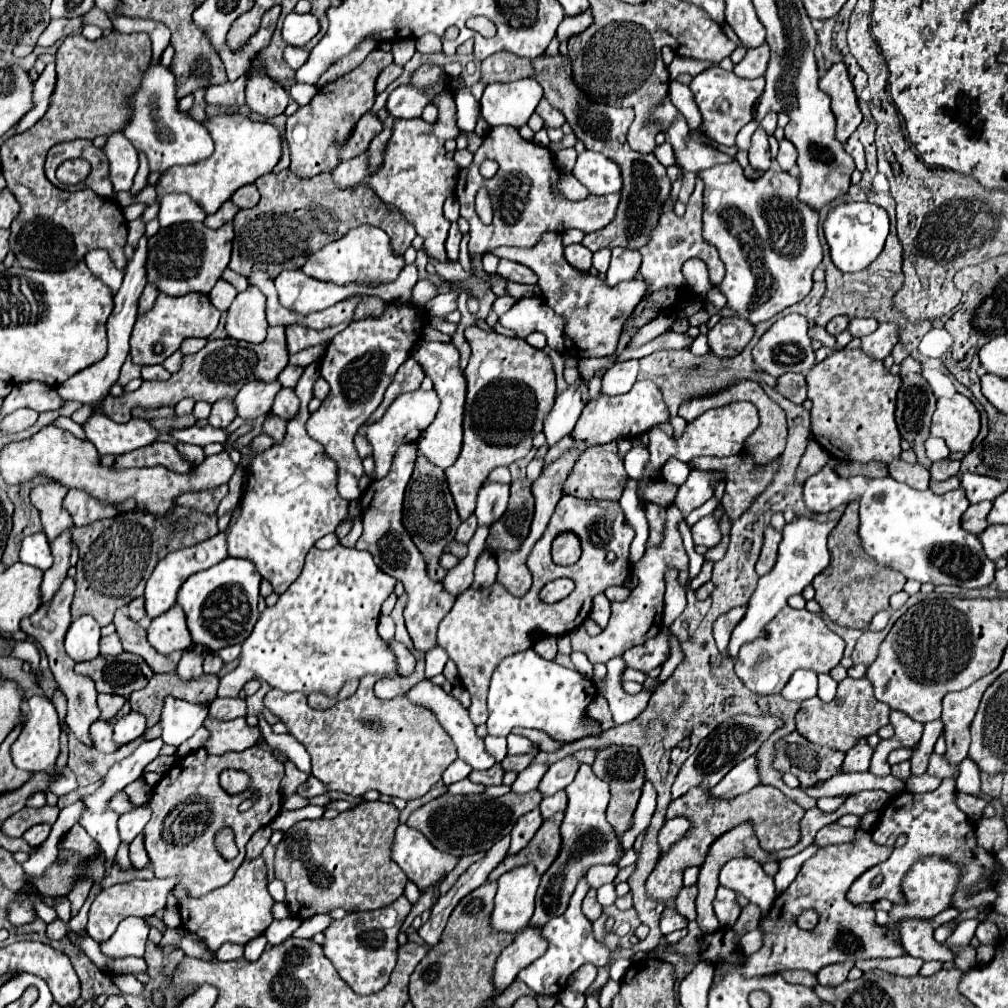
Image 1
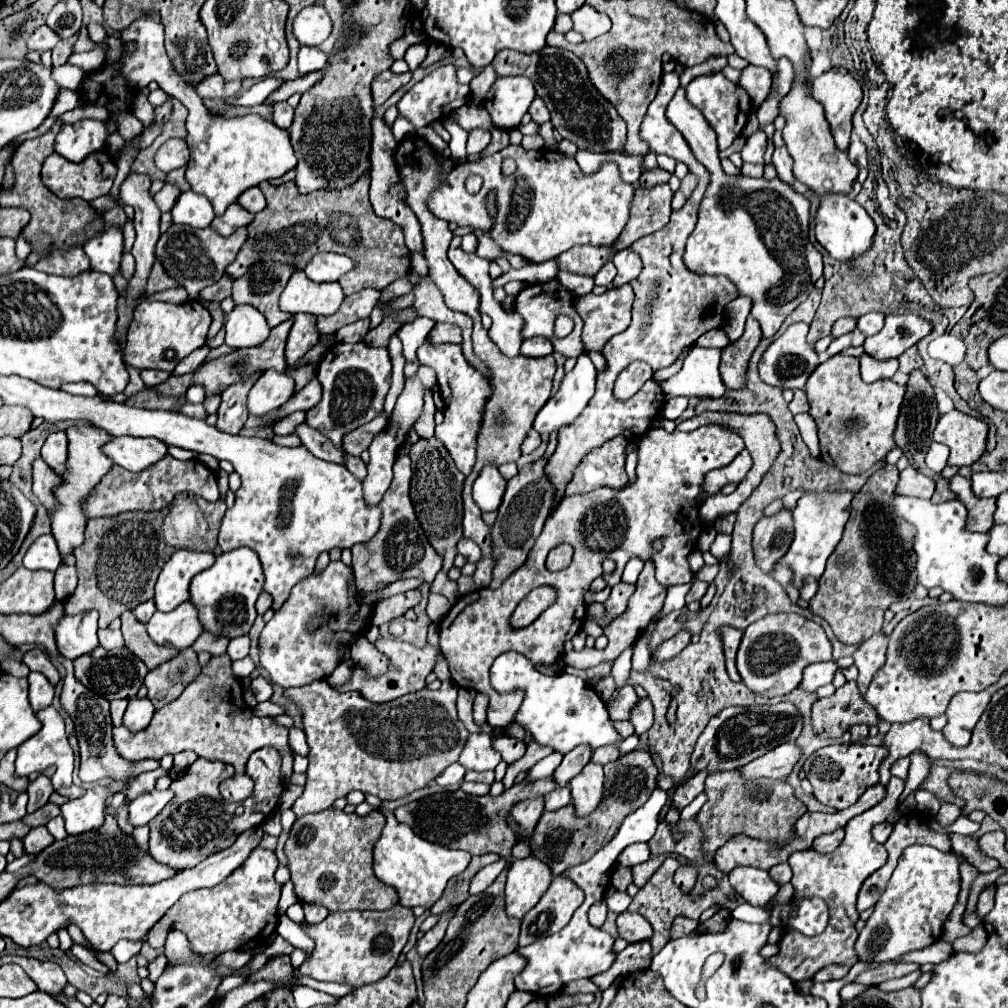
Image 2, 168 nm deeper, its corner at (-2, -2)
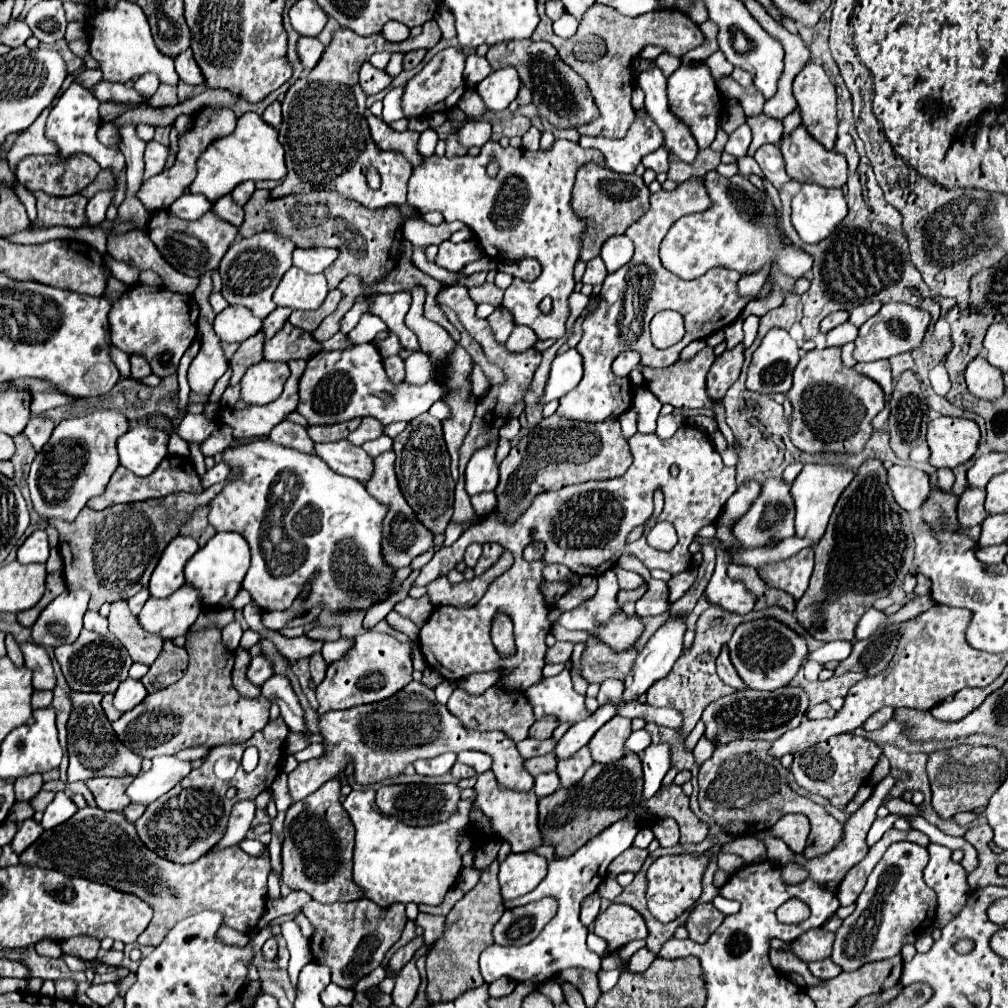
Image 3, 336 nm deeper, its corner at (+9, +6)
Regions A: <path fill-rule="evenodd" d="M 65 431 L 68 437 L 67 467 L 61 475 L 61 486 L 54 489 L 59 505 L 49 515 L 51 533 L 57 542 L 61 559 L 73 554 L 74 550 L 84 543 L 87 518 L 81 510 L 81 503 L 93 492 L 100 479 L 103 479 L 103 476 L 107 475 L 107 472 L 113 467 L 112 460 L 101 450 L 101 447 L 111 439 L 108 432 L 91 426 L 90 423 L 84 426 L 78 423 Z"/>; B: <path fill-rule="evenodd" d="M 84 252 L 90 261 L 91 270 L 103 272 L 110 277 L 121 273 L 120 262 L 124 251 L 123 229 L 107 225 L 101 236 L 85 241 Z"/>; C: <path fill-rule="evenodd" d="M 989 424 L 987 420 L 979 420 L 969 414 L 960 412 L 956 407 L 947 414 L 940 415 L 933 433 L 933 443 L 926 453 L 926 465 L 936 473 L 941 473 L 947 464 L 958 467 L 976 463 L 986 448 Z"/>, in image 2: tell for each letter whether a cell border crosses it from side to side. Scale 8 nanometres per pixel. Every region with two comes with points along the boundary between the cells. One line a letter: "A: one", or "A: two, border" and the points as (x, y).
A: one
B: one
C: two, border (933, 441), (938, 441), (947, 447), (947, 463)

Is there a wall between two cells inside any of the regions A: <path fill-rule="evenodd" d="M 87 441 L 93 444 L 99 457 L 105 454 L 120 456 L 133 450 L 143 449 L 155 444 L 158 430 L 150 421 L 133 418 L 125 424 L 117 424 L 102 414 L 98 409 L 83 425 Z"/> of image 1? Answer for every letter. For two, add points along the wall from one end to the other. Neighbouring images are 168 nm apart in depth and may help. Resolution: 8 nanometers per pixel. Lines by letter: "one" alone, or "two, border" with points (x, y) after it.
A: one

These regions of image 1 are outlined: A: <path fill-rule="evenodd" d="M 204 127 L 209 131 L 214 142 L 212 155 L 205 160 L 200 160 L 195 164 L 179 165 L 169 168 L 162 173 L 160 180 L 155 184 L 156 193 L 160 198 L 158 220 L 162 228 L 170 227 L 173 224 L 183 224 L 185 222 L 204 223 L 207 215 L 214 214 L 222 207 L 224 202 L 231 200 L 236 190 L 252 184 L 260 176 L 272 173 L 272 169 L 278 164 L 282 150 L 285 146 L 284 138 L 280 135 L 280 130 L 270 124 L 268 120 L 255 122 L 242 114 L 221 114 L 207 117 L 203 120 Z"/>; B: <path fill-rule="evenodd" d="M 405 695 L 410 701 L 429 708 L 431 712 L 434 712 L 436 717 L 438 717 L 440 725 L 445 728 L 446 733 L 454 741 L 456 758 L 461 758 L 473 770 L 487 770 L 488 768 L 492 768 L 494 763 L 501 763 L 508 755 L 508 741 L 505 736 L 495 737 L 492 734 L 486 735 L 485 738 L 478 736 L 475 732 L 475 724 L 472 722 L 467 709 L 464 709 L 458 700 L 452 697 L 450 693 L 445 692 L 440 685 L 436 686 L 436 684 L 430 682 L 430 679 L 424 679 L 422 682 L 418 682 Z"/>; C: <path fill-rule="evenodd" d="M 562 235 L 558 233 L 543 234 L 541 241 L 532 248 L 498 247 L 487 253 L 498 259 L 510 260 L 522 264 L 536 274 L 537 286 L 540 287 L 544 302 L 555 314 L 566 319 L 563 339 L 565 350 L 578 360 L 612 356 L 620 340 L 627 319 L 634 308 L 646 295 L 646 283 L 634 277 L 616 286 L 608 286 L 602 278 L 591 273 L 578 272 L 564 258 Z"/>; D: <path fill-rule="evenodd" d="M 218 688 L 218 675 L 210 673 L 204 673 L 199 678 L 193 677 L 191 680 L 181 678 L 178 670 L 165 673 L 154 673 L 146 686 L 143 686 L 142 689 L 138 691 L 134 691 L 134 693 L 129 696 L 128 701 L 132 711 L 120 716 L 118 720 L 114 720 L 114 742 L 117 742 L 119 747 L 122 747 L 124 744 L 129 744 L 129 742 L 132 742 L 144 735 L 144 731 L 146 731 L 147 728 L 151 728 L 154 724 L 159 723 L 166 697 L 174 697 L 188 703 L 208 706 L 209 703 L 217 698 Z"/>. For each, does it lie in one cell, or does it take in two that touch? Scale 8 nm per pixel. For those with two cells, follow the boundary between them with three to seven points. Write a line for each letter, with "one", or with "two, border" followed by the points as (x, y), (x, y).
A: two, border (160, 198), (165, 193), (174, 191), (185, 192), (207, 214)
B: two, border (484, 738), (485, 749), (497, 761)
C: one
D: two, border (132, 710), (136, 709), (145, 716), (147, 727)

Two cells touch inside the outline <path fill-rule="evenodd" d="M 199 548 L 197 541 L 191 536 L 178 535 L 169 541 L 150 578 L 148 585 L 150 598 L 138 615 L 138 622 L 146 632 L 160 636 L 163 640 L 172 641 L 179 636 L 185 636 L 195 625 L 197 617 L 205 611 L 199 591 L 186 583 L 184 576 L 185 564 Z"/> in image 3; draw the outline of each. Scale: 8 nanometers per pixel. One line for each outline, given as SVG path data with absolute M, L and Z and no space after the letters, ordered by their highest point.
M178 535L170 540L150 578L150 597L165 598L184 586L184 566L199 548L191 536Z
M186 583L170 596L147 599L138 622L146 632L172 641L185 636L205 609L197 588Z

